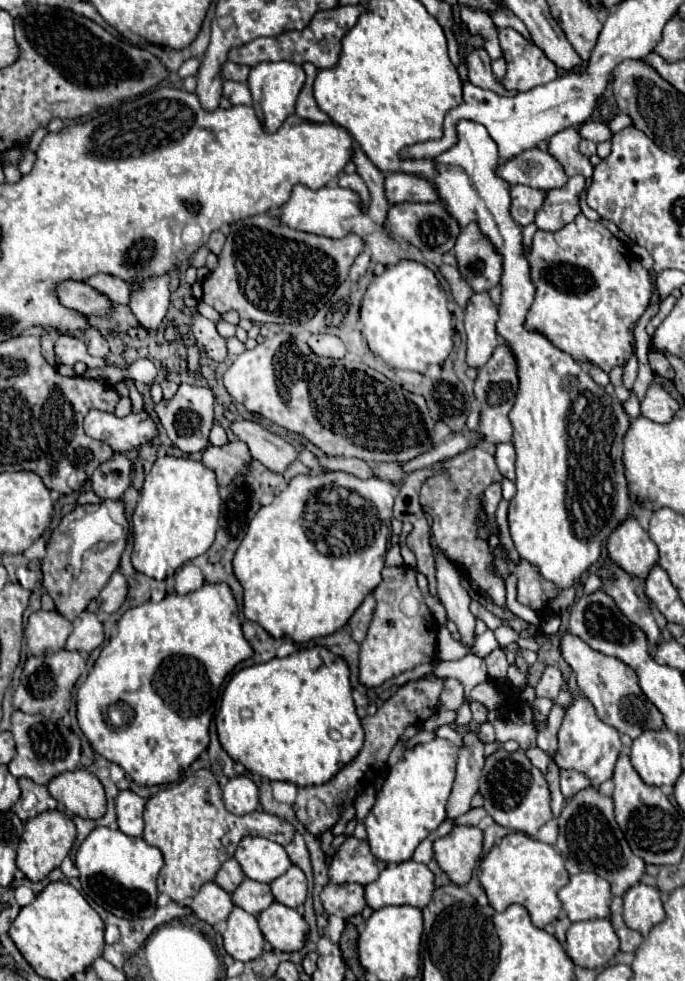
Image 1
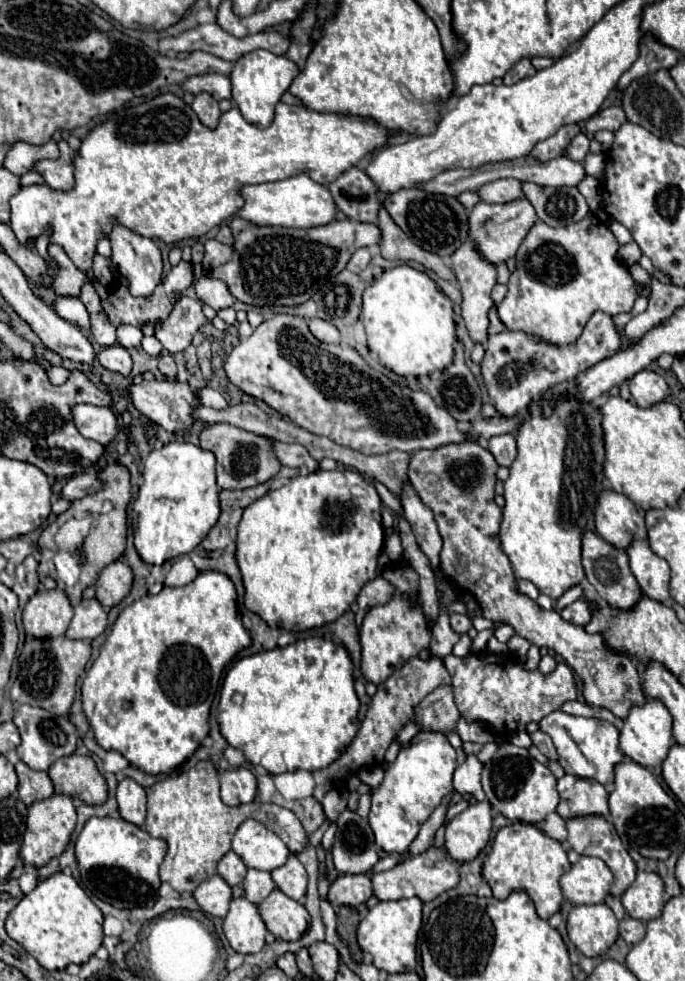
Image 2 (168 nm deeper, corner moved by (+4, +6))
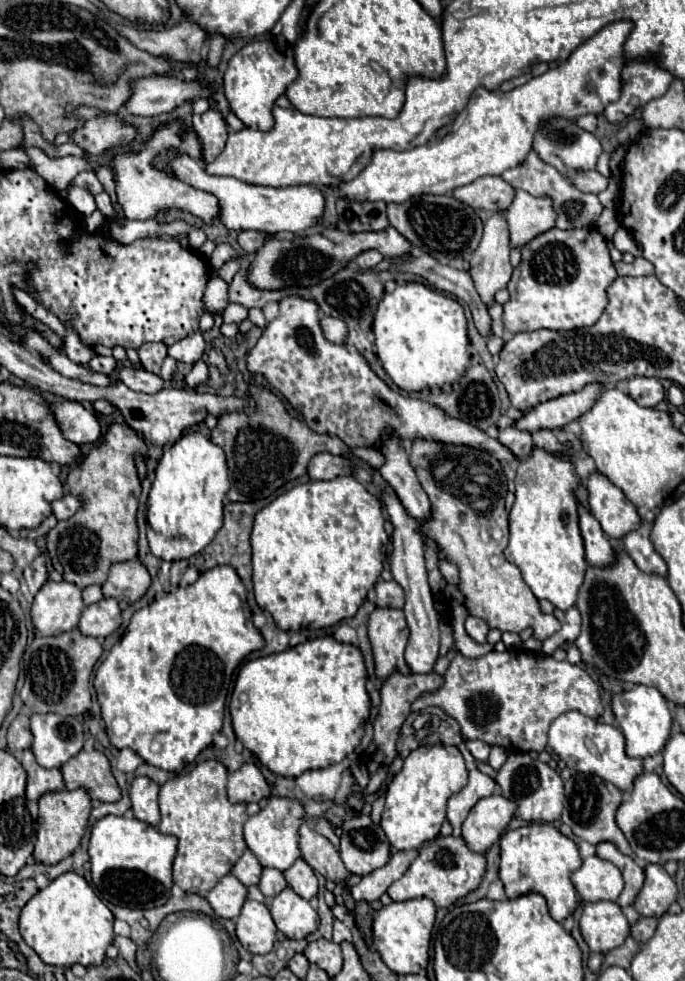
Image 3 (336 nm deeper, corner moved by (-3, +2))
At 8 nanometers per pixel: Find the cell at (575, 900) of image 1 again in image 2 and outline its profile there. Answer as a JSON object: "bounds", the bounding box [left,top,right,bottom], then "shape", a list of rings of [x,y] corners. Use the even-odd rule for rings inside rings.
{"bounds":[561,856,613,904],"shape":[[[581,856],[567,874],[561,876],[561,890],[571,904],[599,904],[609,894],[613,874],[601,858]]]}

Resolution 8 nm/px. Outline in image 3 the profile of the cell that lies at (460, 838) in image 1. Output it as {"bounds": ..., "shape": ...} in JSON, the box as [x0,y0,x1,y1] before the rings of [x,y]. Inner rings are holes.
{"bounds":[462,794,514,854],"shape":[[[500,794],[482,798],[468,814],[462,824],[462,838],[470,850],[484,854],[492,844],[496,844],[514,816],[514,802]]]}

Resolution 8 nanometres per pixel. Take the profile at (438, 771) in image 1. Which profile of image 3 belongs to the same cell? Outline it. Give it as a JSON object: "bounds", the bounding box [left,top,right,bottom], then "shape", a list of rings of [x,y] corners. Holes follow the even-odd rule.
{"bounds":[380,746,468,850],"shape":[[[420,746],[412,750],[402,770],[388,786],[386,804],[380,826],[396,850],[420,848],[424,842],[438,836],[442,822],[446,820],[446,802],[452,794],[460,792],[468,782],[468,770],[464,758],[456,746]]]}

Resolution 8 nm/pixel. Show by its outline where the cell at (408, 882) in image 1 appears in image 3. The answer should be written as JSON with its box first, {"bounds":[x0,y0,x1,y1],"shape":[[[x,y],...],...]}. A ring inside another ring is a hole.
{"bounds":[388,836,486,908],"shape":[[[438,836],[432,840],[430,846],[424,846],[418,854],[418,858],[412,862],[408,872],[390,884],[388,896],[394,902],[412,900],[412,898],[430,898],[438,908],[446,908],[454,904],[458,898],[464,898],[468,892],[476,890],[486,868],[484,854],[474,854],[466,848],[462,838],[452,836]]]}

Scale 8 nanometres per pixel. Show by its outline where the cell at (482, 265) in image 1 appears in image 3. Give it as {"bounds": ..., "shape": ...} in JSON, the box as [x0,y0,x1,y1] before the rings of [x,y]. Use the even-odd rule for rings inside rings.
{"bounds":[502,190,556,248],"shape":[[[524,190],[516,192],[514,202],[502,214],[510,230],[510,248],[522,248],[540,232],[554,228],[556,220],[550,198],[534,198]]]}

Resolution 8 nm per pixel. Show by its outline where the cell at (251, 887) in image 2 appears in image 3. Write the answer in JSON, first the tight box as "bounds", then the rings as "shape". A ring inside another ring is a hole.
{"bounds":[258,868,288,898],"shape":[[[264,868],[264,870],[262,870],[258,888],[260,888],[260,892],[262,892],[266,898],[274,898],[274,896],[280,894],[286,886],[288,886],[288,884],[286,884],[284,874],[282,874],[280,870],[274,870],[274,868]]]}

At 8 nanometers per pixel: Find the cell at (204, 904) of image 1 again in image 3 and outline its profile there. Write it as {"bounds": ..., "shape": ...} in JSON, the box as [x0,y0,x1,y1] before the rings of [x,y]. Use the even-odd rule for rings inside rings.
{"bounds":[206,874,246,920],"shape":[[[228,874],[206,894],[206,900],[218,918],[232,920],[240,914],[240,908],[246,900],[246,886]]]}

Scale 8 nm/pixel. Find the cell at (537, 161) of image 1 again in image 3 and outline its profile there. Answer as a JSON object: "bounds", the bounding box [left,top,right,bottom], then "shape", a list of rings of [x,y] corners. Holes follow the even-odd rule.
{"bounds":[570,170,608,194],"shape":[[[578,170],[578,174],[574,174],[574,178],[570,180],[570,184],[582,192],[592,192],[592,194],[598,194],[602,192],[606,186],[608,186],[608,178],[598,174],[596,170],[588,170],[588,172],[582,172]]]}

